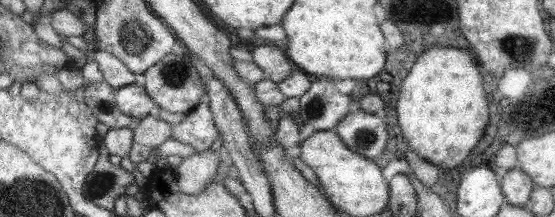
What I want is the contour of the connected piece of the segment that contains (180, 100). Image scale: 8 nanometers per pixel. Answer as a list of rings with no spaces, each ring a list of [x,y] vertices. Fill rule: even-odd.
[[[188,52],[182,55],[168,54],[162,61],[148,69],[145,77],[145,89],[148,90],[148,95],[155,100],[160,109],[164,109],[169,113],[190,114],[198,106],[198,102],[204,94],[204,84],[200,80],[200,74],[192,68]]]

